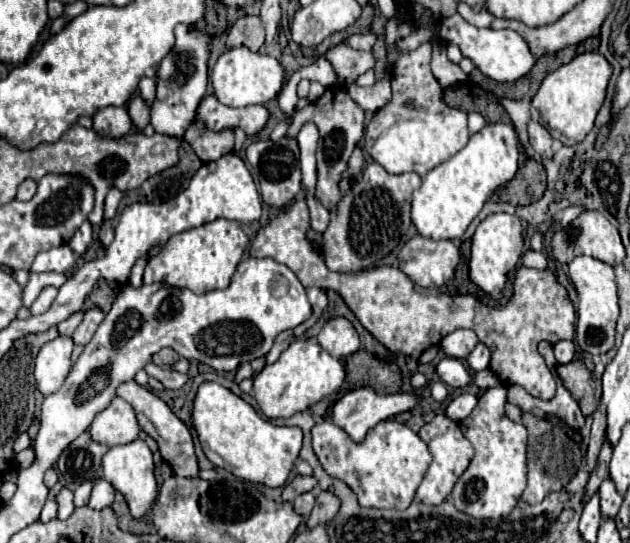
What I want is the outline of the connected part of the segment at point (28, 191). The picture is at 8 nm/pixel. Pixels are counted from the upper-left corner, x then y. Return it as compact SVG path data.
M24 180L24 182L18 186L16 200L32 200L34 194L36 194L36 182L34 182L34 180Z

